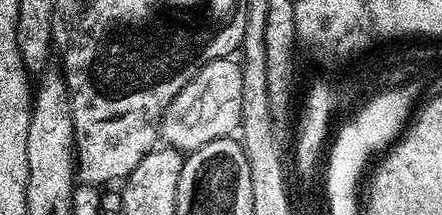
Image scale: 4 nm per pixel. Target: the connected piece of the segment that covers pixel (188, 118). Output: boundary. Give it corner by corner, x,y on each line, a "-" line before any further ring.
234,57
218,58
193,76
181,92
169,104
159,121
160,139
170,149
180,152
200,150
218,138
234,135
241,120
241,100
243,99
243,68

